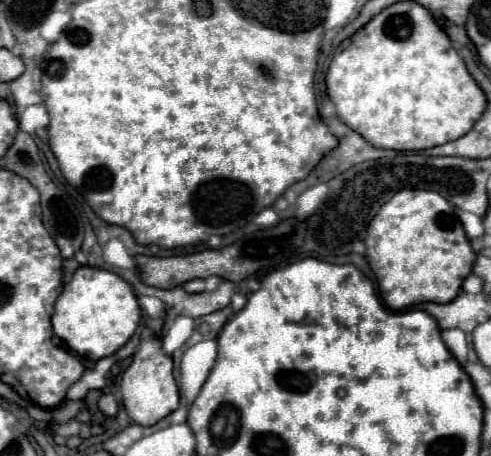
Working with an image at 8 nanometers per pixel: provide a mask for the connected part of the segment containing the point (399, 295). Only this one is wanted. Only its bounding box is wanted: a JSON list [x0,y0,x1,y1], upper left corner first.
[365,189,475,311]

